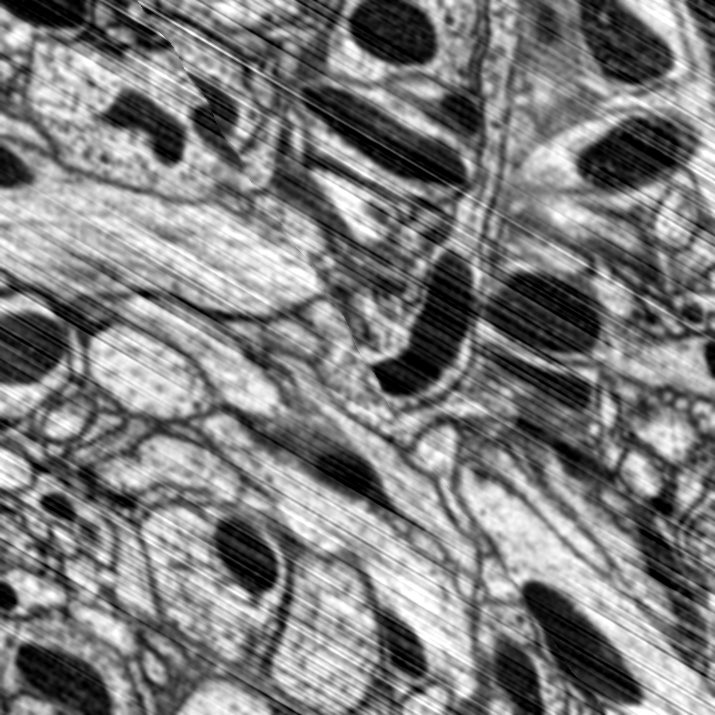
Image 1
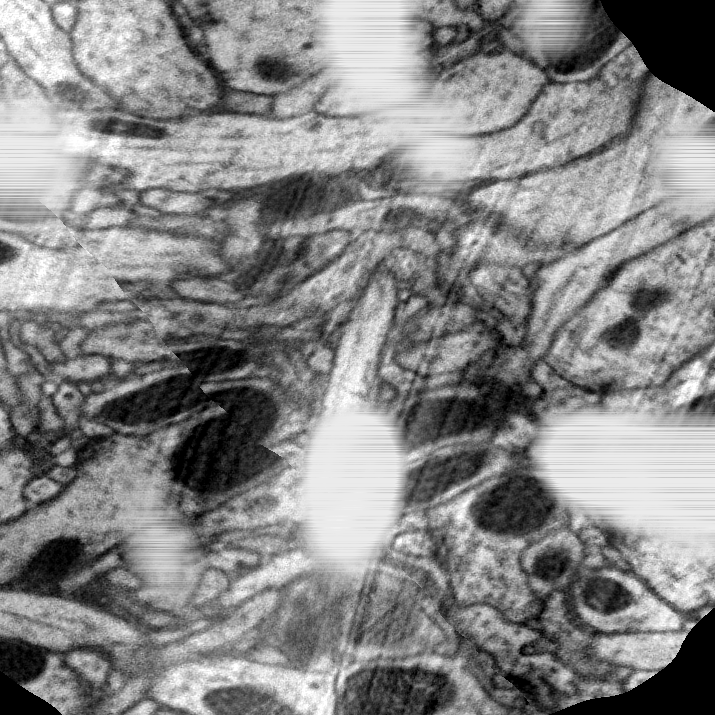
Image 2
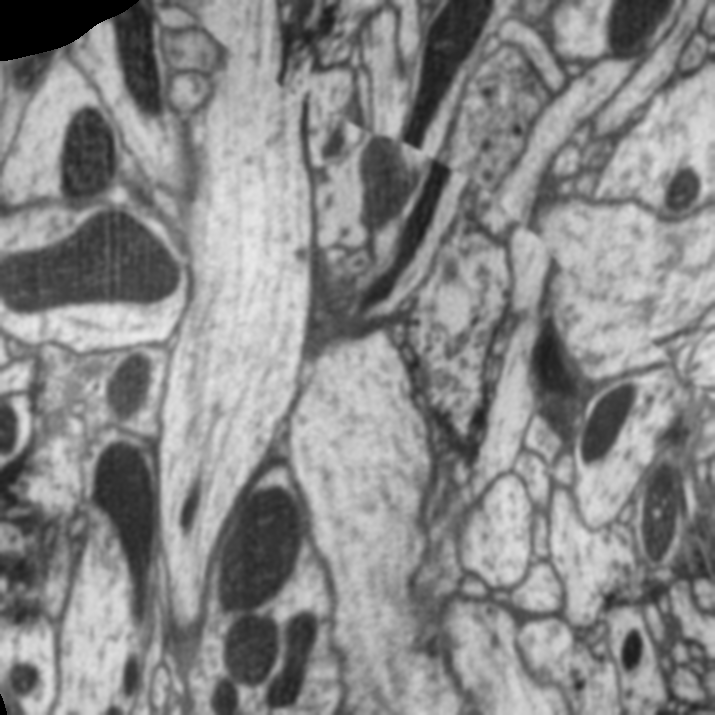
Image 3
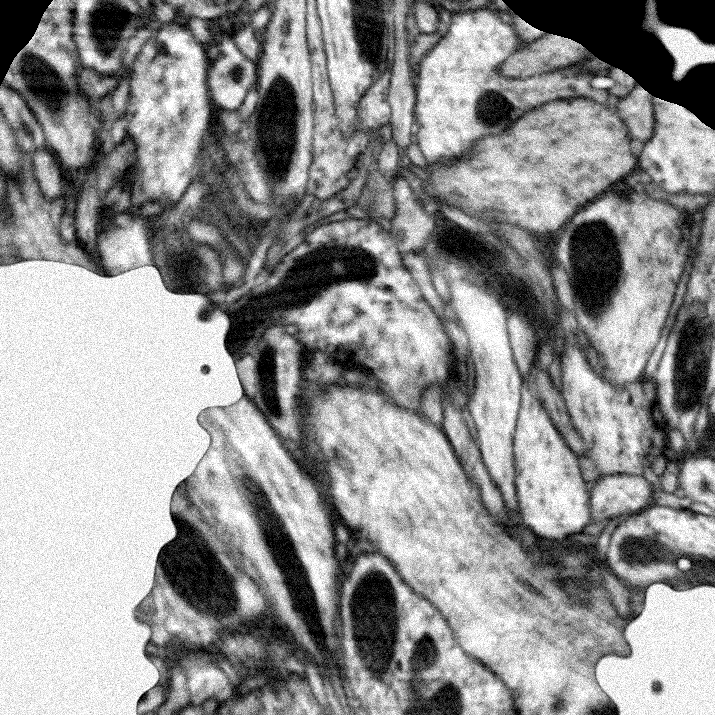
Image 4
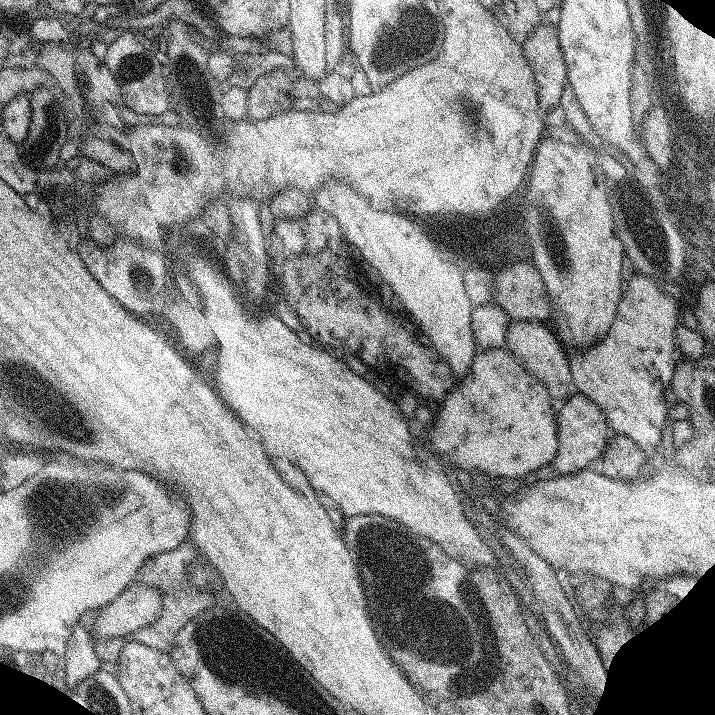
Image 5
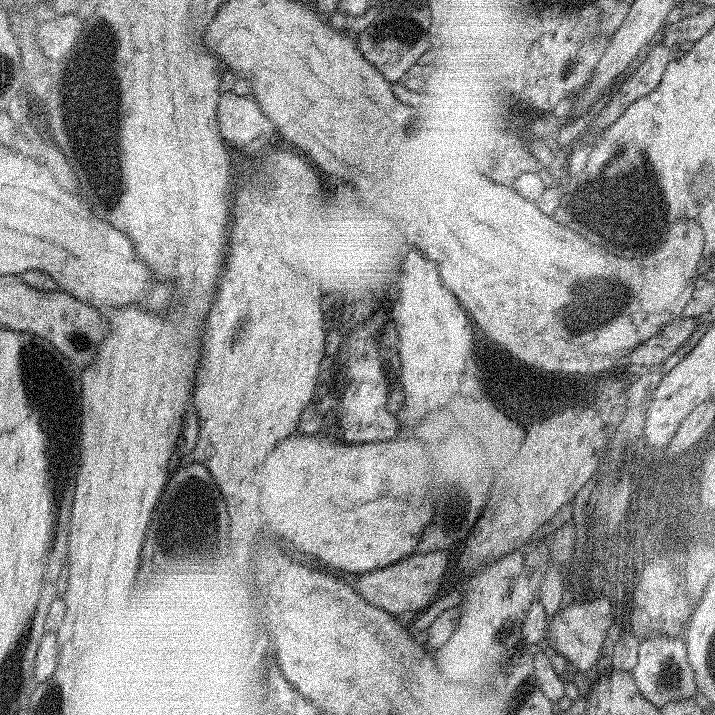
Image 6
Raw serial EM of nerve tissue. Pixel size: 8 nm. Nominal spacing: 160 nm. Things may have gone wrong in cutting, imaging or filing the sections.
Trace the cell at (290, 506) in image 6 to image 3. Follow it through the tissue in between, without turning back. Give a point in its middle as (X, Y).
(496, 539)

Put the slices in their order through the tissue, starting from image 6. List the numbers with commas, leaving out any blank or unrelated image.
6, 5, 3, 4, 1, 2

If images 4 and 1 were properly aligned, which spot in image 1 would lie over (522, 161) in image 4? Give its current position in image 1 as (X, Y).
(354, 610)

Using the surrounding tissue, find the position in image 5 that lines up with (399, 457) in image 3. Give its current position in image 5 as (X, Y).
(393, 431)

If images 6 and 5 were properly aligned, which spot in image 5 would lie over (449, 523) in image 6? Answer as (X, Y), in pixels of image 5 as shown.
(547, 385)

